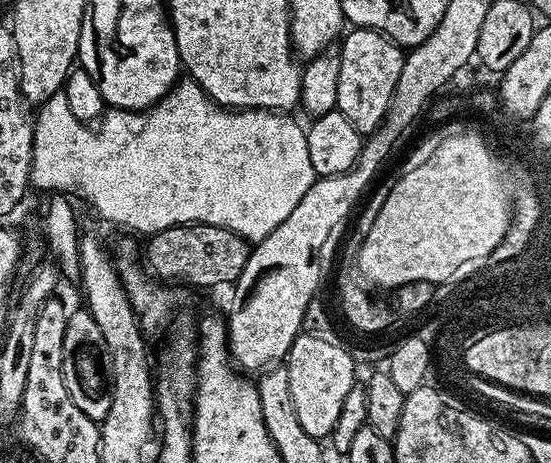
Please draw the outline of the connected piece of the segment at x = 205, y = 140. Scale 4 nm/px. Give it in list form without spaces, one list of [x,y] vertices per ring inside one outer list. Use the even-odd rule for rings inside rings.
[[[179,80],[170,91],[155,105],[144,110],[108,109],[103,117],[98,119],[97,125],[92,128],[88,123],[77,120],[73,112],[69,112],[69,104],[62,92],[54,94],[47,102],[38,107],[34,115],[35,131],[33,132],[33,156],[31,157],[30,185],[46,192],[71,192],[76,186],[79,194],[104,218],[115,226],[124,226],[127,230],[136,230],[142,236],[156,234],[170,226],[190,226],[192,222],[204,222],[221,228],[229,228],[254,244],[260,242],[293,208],[301,201],[301,196],[309,192],[317,177],[313,164],[309,162],[309,144],[307,143],[306,129],[291,119],[292,115],[277,110],[252,110],[250,108],[228,108],[218,106],[205,91],[195,82]]]

